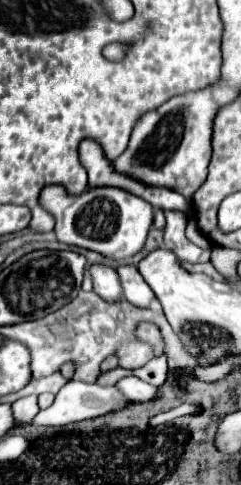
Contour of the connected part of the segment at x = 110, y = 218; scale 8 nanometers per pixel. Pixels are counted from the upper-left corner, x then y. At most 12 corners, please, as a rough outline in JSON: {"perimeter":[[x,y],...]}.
{"perimeter":[[44,187],[58,241],[136,255],[154,209],[114,187]]}

